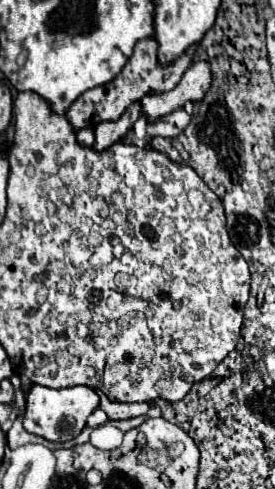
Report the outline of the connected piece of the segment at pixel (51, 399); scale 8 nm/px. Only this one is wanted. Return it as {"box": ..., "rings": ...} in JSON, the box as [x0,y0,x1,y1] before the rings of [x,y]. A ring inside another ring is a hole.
{"box":[23,384,99,442],"rings":[[[33,384],[25,402],[27,402],[23,414],[25,430],[39,434],[51,442],[59,442],[59,440],[65,442],[75,438],[83,430],[83,426],[87,424],[87,416],[99,406],[99,396],[89,386],[71,386],[71,388],[55,390],[55,388]]]}

